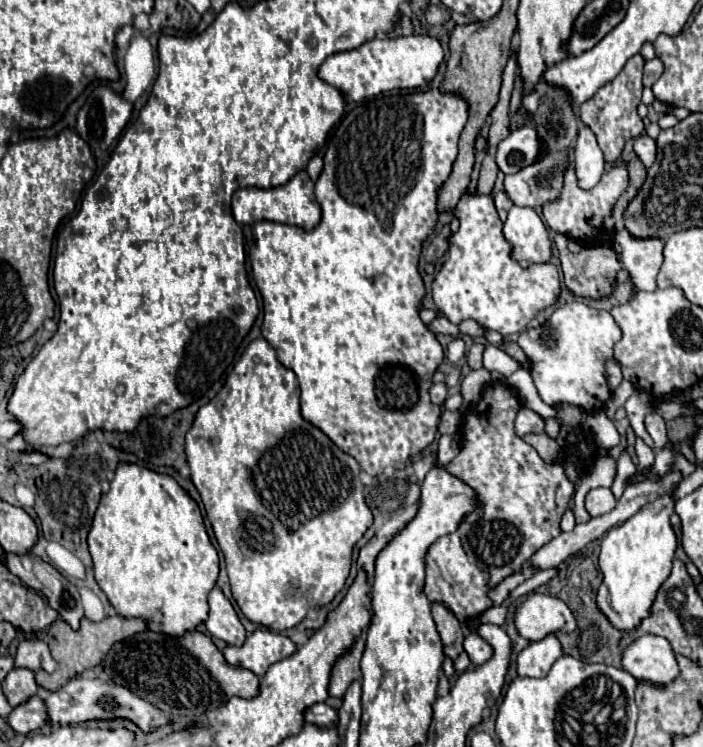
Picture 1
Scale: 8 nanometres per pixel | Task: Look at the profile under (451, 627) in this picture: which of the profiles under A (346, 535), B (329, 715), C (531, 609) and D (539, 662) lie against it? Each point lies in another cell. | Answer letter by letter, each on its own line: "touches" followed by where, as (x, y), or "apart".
A: apart
B: apart
C: apart
D: apart

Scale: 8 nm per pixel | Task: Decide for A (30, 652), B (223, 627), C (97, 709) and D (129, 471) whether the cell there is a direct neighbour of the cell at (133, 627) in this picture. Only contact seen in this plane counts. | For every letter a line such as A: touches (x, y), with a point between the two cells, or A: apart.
A: touches (51, 656)
B: apart
C: touches (65, 683)
D: touches (133, 617)

